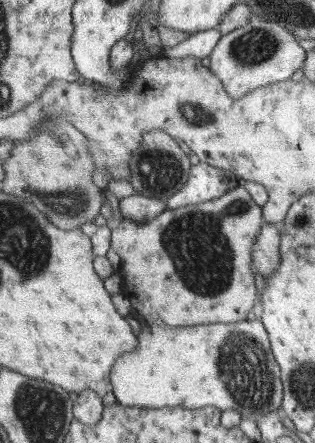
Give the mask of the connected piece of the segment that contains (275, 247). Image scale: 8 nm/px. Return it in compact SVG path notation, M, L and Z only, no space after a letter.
M265 222L261 234L255 242L254 264L265 278L273 276L281 266L282 233L280 227Z

